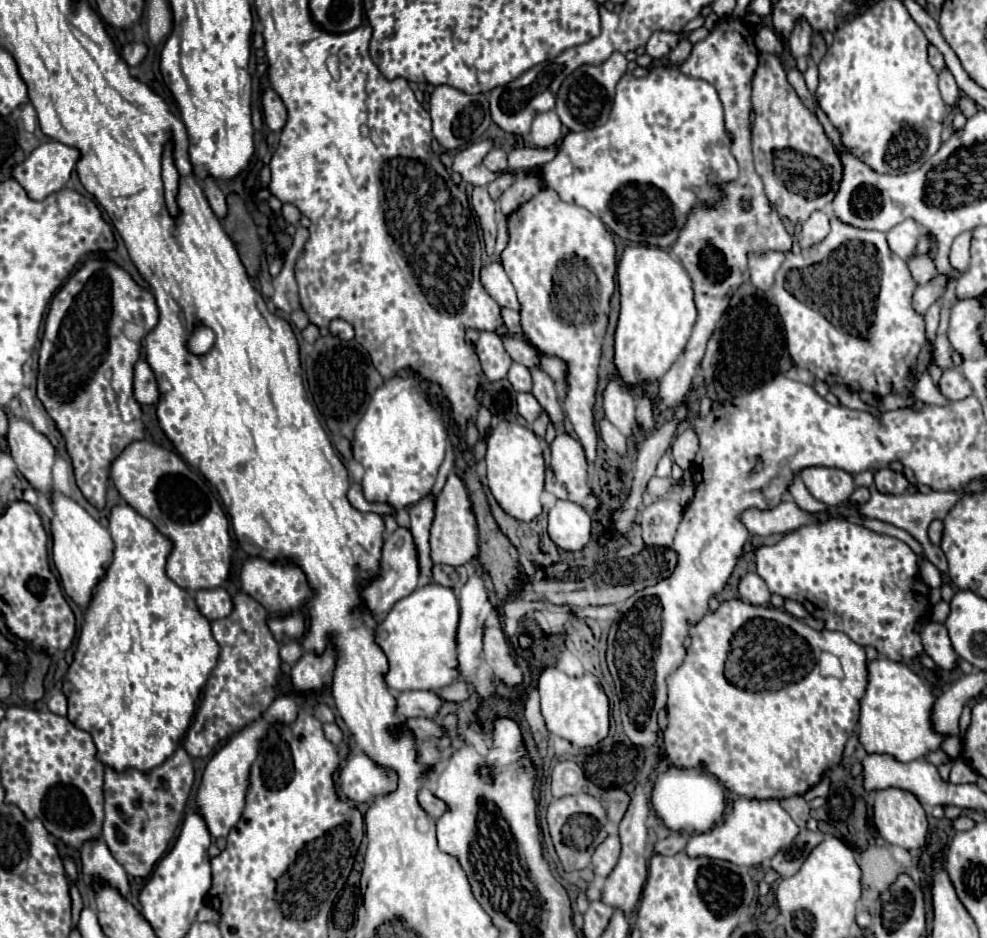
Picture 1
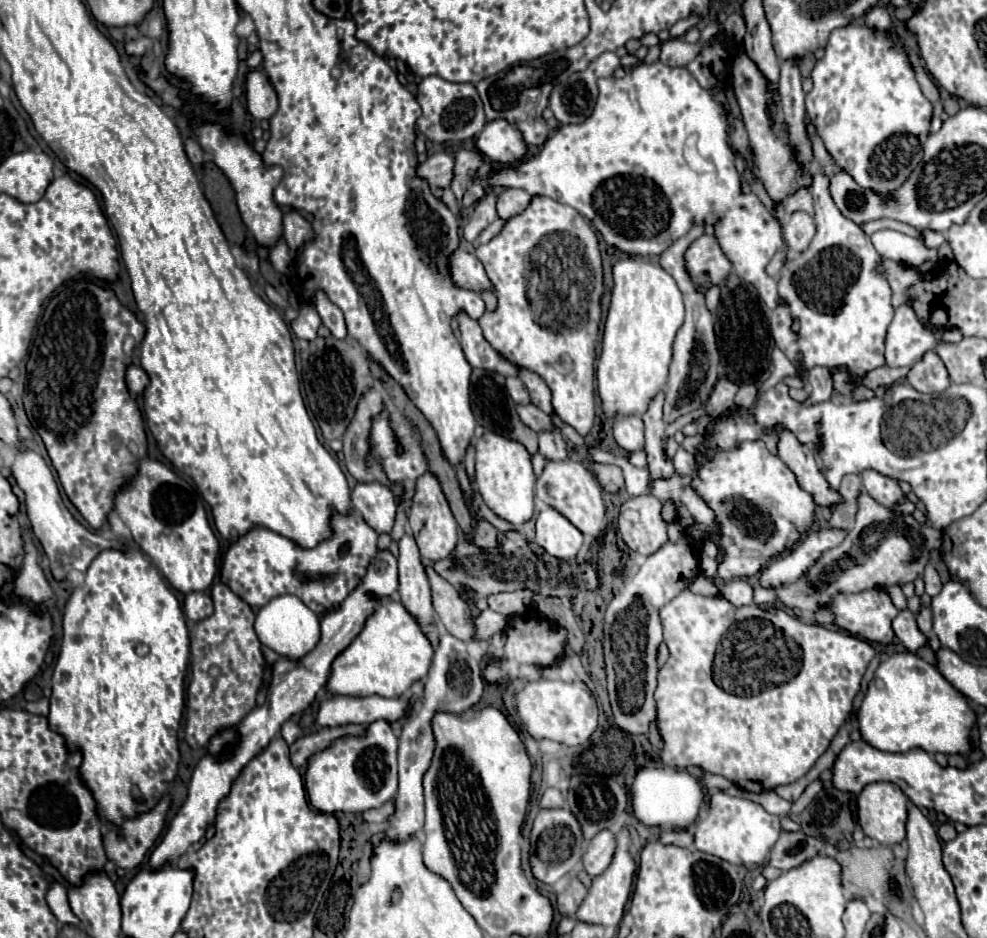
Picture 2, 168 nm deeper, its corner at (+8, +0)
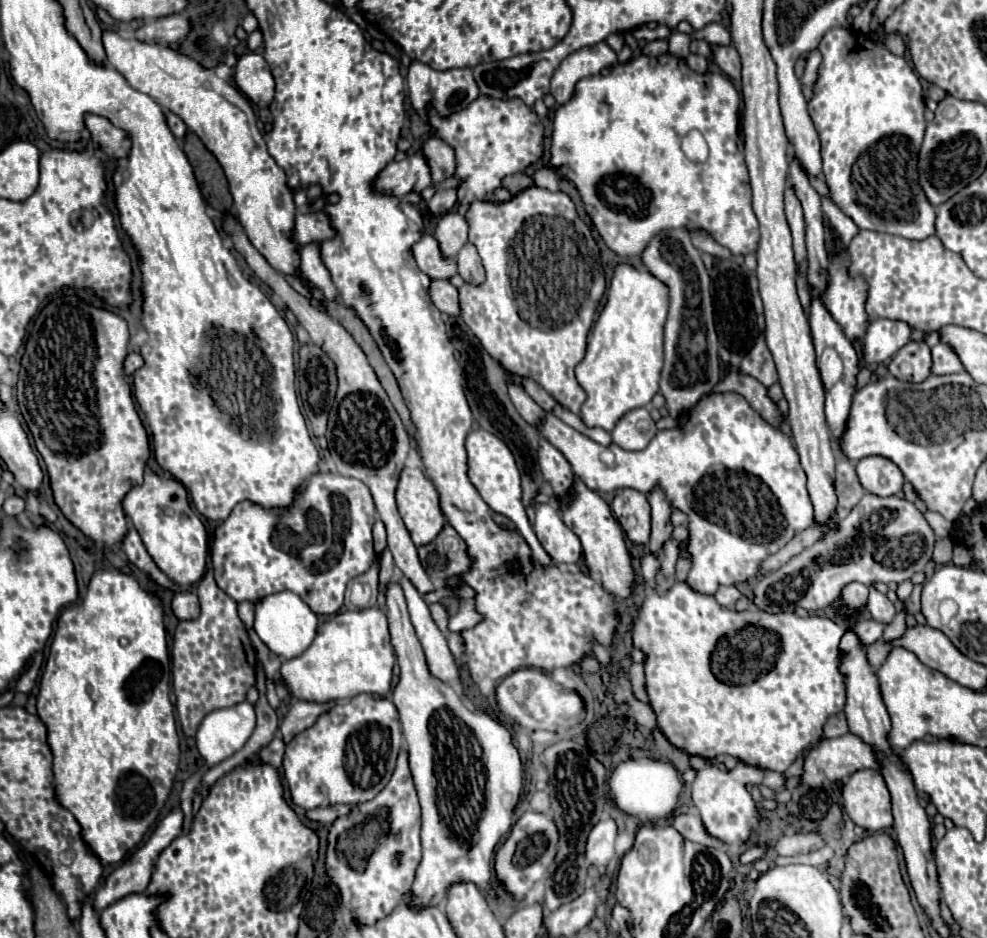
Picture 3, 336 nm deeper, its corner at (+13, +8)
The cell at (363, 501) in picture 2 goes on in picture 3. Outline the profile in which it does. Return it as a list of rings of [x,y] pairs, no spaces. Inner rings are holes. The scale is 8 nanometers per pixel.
[[[376,520],[376,524],[374,524],[374,552],[376,552],[376,560],[380,560],[384,548],[386,548],[386,530],[384,530],[382,522]]]

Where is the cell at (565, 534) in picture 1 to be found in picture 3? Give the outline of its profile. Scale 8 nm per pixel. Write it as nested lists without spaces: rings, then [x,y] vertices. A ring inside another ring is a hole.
[[[552,504],[536,506],[534,532],[552,562],[576,564],[582,558],[582,544],[578,542],[578,536],[562,522],[560,512]]]

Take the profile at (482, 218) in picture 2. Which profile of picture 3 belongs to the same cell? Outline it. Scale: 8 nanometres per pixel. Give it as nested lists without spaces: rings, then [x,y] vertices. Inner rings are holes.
[[[458,212],[444,214],[434,232],[434,238],[436,236],[438,236],[438,246],[440,246],[442,258],[456,258],[458,250],[466,244],[466,238],[468,238],[466,218]]]

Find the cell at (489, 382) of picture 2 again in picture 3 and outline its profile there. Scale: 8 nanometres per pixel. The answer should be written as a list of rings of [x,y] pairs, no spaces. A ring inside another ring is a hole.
[[[448,316],[446,318],[446,332],[450,336],[452,346],[460,352],[460,366],[464,372],[464,392],[466,400],[470,404],[474,420],[480,424],[480,428],[492,432],[498,436],[514,454],[516,464],[520,468],[520,478],[522,478],[522,502],[524,506],[536,506],[536,494],[546,486],[546,480],[542,478],[536,452],[538,452],[538,440],[540,432],[534,430],[522,416],[516,412],[510,396],[508,396],[508,386],[504,378],[504,368],[486,354],[486,350],[480,346],[478,338],[470,332],[470,328],[464,324],[460,316]]]

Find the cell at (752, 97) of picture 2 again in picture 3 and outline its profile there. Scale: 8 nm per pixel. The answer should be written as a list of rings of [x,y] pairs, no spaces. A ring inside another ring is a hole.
[[[728,44],[728,46],[714,46],[712,48],[712,56],[714,56],[714,62],[724,70],[724,74],[728,78],[732,78],[734,84],[740,84],[740,58],[738,58],[738,50]]]

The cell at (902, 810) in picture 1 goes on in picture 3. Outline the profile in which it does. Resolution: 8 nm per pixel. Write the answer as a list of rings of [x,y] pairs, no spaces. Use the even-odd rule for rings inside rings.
[[[856,770],[842,786],[844,808],[854,824],[868,832],[878,832],[892,826],[890,794],[878,770]]]

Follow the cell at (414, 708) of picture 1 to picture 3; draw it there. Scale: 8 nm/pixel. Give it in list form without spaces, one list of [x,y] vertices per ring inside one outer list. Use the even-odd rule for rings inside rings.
[[[296,700],[288,712],[284,714],[282,722],[280,722],[280,732],[282,732],[282,740],[284,744],[288,744],[294,734],[300,734],[304,728],[310,728],[318,714],[326,712],[334,702],[328,702],[328,704],[316,704],[316,702],[304,702],[304,700]]]

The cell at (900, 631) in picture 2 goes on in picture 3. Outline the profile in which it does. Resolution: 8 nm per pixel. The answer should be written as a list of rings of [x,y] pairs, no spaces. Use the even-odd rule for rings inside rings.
[[[870,586],[870,594],[868,594],[868,612],[870,612],[874,618],[878,618],[880,622],[888,624],[888,622],[894,618],[896,608],[894,608],[894,604],[892,604],[882,592],[878,592],[874,586]]]

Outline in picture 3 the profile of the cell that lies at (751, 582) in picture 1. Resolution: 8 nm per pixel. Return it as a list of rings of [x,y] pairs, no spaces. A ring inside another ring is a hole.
[[[722,586],[722,588],[718,588],[718,592],[714,594],[716,602],[718,602],[722,608],[728,608],[728,610],[734,608],[734,604],[736,604],[736,600],[738,600],[740,596],[742,596],[742,594],[738,592],[736,586]]]

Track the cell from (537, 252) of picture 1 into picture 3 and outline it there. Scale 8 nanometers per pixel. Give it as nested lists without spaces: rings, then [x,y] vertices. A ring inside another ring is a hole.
[[[526,188],[520,194],[512,196],[506,202],[474,202],[468,212],[466,212],[466,222],[468,222],[468,242],[476,246],[480,258],[482,258],[482,266],[486,270],[486,280],[480,286],[462,286],[458,288],[458,298],[460,298],[460,310],[462,310],[462,318],[468,324],[468,328],[474,332],[474,336],[480,340],[480,344],[484,346],[484,350],[496,360],[500,362],[500,366],[512,374],[518,374],[522,378],[532,378],[536,384],[540,384],[558,404],[562,404],[564,408],[572,410],[574,414],[578,414],[582,402],[586,400],[586,394],[582,394],[582,388],[578,386],[576,378],[574,378],[574,366],[582,360],[582,354],[586,352],[586,338],[588,332],[592,328],[594,322],[594,314],[596,314],[596,306],[600,302],[600,298],[604,296],[606,290],[606,278],[604,278],[604,268],[600,262],[600,250],[594,242],[592,230],[584,224],[584,220],[576,214],[576,206],[574,202],[564,194],[564,192],[550,192],[546,188]]]

